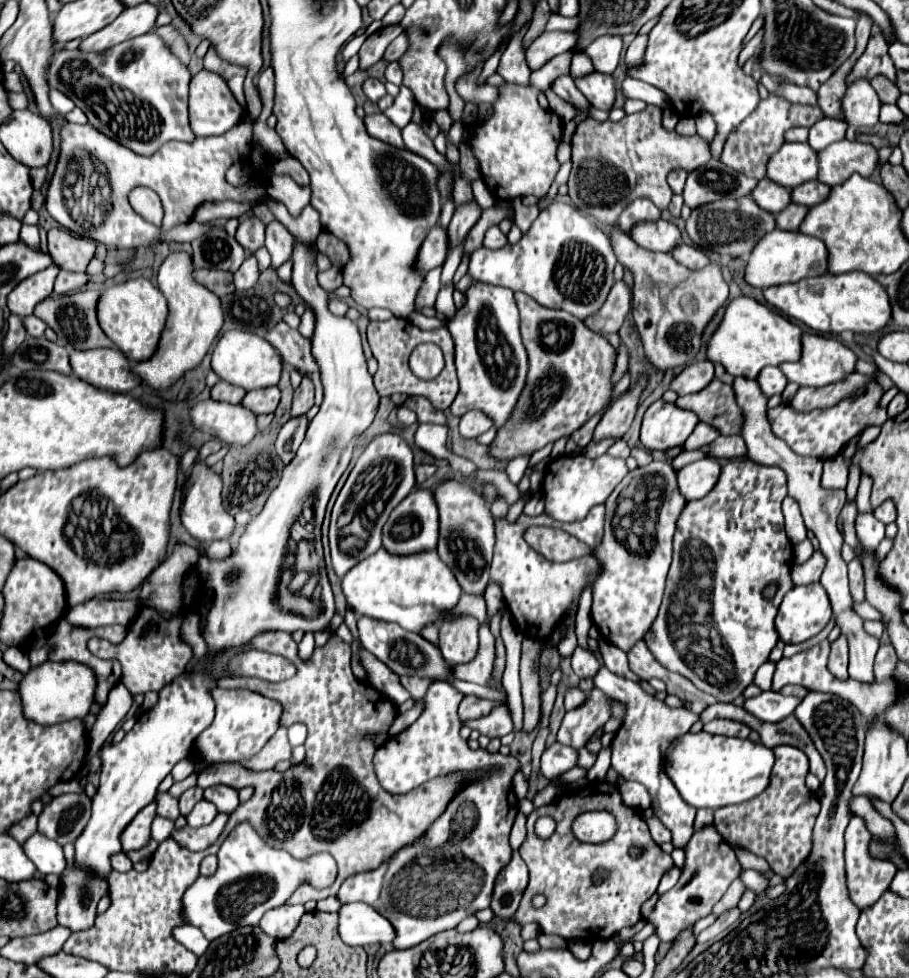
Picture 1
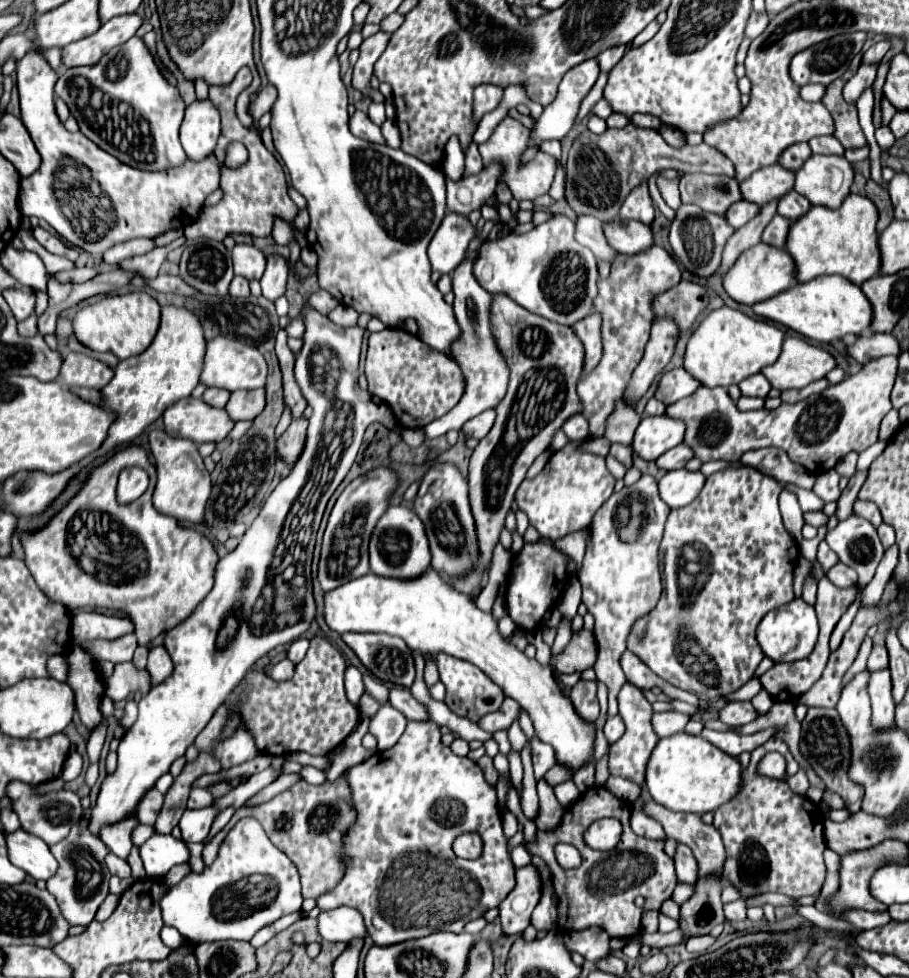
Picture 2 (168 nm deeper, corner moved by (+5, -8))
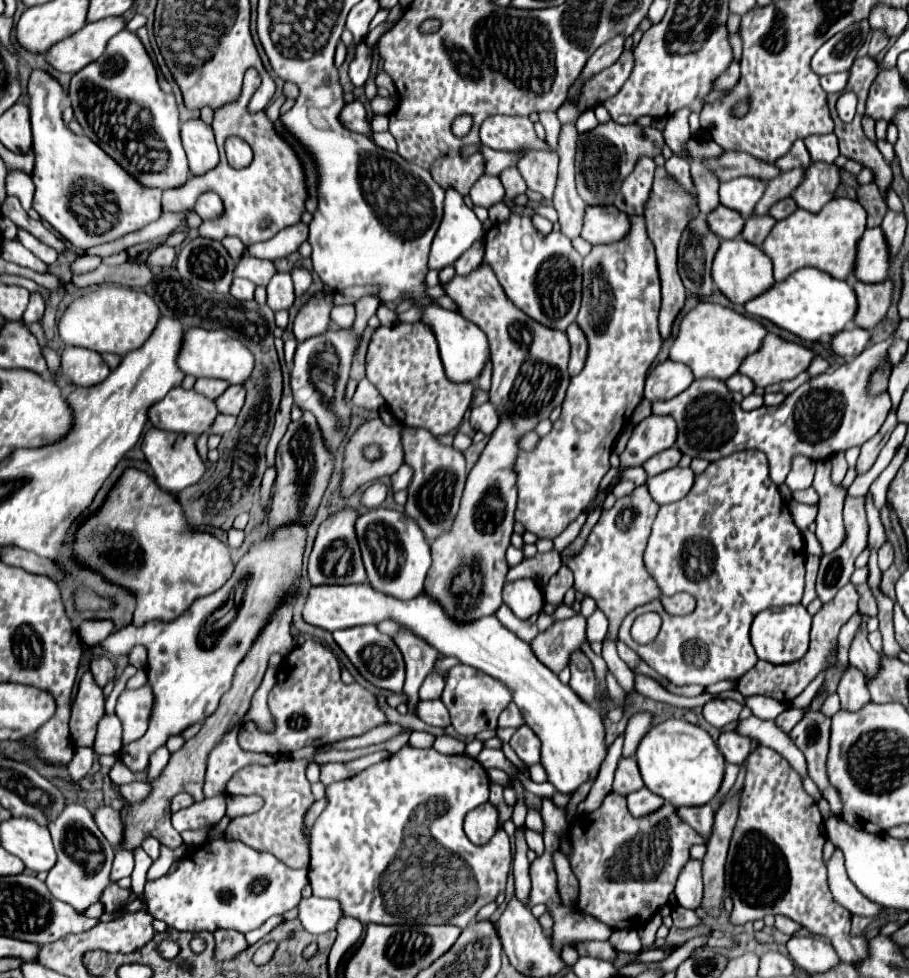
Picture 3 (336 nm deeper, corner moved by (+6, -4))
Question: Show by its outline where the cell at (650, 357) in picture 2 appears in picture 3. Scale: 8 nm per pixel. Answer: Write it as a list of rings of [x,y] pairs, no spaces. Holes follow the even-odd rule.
[[[657,168],[651,196],[645,204],[643,216],[645,216],[645,224],[647,224],[647,234],[655,246],[655,252],[657,252],[657,266],[659,266],[659,278],[661,278],[661,298],[663,298],[661,312],[659,312],[659,332],[663,338],[667,338],[671,332],[671,324],[673,324],[675,316],[679,314],[679,310],[685,304],[685,286],[683,286],[679,272],[677,272],[677,246],[679,246],[681,234],[689,226],[689,222],[693,218],[701,216],[701,212],[699,212],[695,194],[683,190],[681,184],[675,182],[675,178],[665,168]]]

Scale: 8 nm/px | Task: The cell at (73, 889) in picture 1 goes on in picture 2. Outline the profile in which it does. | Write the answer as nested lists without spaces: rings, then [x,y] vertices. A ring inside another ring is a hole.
[[[74,824],[72,836],[66,836],[62,842],[50,846],[54,858],[60,862],[58,872],[48,880],[48,890],[56,898],[62,916],[70,926],[86,926],[94,920],[94,914],[98,906],[108,896],[108,878],[110,872],[104,864],[104,856],[108,854],[108,848],[102,840],[94,840],[88,830],[80,832],[78,824]]]

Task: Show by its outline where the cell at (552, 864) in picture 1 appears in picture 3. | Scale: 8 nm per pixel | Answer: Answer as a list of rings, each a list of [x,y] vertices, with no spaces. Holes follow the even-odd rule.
[[[609,794],[599,810],[575,816],[569,840],[573,844],[569,862],[581,886],[577,908],[613,930],[637,928],[659,912],[689,860],[689,848],[709,842],[677,816],[673,804],[663,804],[659,810],[635,818],[621,794]]]

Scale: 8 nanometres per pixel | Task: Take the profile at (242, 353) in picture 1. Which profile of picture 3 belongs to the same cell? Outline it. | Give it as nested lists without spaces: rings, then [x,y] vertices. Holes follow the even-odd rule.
[[[185,328],[181,350],[177,354],[177,366],[183,374],[195,378],[221,378],[229,384],[243,384],[253,370],[253,354],[245,344],[231,338],[223,330],[203,330],[203,328]]]

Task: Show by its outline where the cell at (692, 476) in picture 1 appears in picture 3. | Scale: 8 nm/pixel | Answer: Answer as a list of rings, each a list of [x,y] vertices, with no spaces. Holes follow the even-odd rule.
[[[675,466],[657,476],[647,478],[647,488],[651,498],[657,504],[671,504],[681,500],[689,492],[689,488],[693,486],[693,480],[695,480],[695,474],[689,468]]]

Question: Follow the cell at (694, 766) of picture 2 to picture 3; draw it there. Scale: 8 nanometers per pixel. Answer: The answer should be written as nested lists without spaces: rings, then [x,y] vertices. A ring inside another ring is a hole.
[[[669,718],[641,738],[635,758],[639,756],[639,770],[645,786],[665,798],[673,806],[701,806],[715,798],[725,772],[725,758],[719,754],[713,738],[697,724]]]

